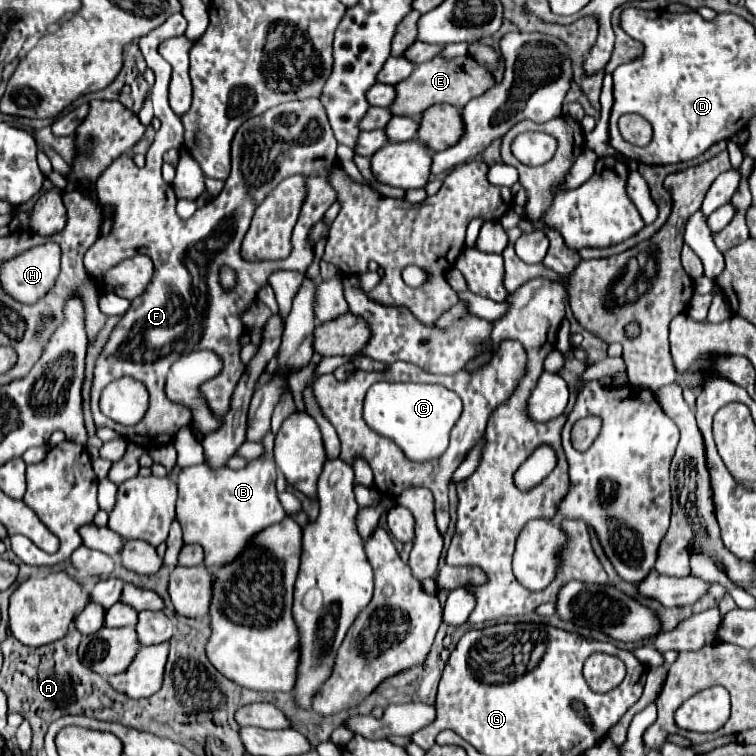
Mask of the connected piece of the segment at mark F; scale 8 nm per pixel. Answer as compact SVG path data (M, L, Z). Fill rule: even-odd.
M175 13L163 25L159 25L159 29L153 29L151 33L139 39L139 47L143 51L147 67L155 71L155 85L151 91L155 101L155 117L159 117L161 129L157 131L151 149L147 151L147 165L143 169L139 169L129 155L121 155L97 179L95 193L99 201L115 207L113 229L109 235L97 239L93 247L89 247L89 251L85 253L85 269L94 277L108 271L115 261L133 257L135 253L145 253L155 263L155 273L149 287L143 295L131 301L131 307L121 317L121 321L109 335L105 347L97 355L91 383L91 413L95 425L111 427L119 435L127 437L127 441L139 445L167 445L181 427L191 427L191 409L187 405L171 401L165 395L165 379L171 365L191 351L209 349L221 357L221 373L205 381L199 387L199 391L207 399L209 411L213 411L219 417L223 417L229 411L229 397L245 369L245 365L239 359L239 337L243 333L239 313L245 311L245 307L255 299L257 291L263 285L267 285L267 277L273 271L307 271L307 267L315 261L315 249L313 243L309 243L309 231L313 229L313 223L317 223L317 219L323 219L325 211L337 199L333 187L327 183L327 169L337 163L337 139L333 139L333 131L329 127L321 101L297 99L271 107L263 115L245 121L231 141L231 175L225 181L221 195L211 199L205 207L201 207L199 213L195 213L191 219L183 221L177 217L177 197L173 193L173 187L165 183L161 177L161 163L163 153L167 149L183 145L183 125L181 119L167 105L171 65L165 59L161 59L161 55L157 53L157 45L169 37L183 35L185 27L185 17L181 13ZM297 173L305 175L307 179L307 195L301 205L297 225L293 229L291 255L281 261L265 259L265 263L249 263L247 259L241 259L241 239L245 237L245 231L249 231L253 211L265 199L265 195L277 187L281 179ZM221 265L229 265L237 273L237 285L233 291L223 291L219 285L217 273ZM123 375L131 375L143 381L151 393L147 417L143 417L143 423L137 423L135 427L123 427L119 423L113 423L99 411L99 395L103 387Z

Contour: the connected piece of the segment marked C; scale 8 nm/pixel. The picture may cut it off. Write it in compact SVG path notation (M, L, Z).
M379 381L367 391L363 415L373 431L393 439L411 461L429 461L447 449L449 431L461 415L461 399L441 385Z

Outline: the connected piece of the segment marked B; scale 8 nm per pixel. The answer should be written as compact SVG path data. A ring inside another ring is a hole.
M267 431L265 439L261 441L265 453L259 459L253 459L243 469L232 470L228 467L209 467L209 465L195 465L185 467L177 475L177 519L183 527L183 541L197 543L205 551L205 565L207 567L221 567L233 561L247 541L259 533L263 527L271 523L279 523L285 519L285 511L277 499L275 491L275 477L277 465L273 457L273 443L275 433Z

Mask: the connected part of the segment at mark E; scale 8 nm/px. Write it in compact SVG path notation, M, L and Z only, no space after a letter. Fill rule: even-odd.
M469 55L457 57L453 61L443 61L443 59L431 59L427 63L421 63L419 67L413 69L413 75L409 79L403 79L397 83L397 99L389 105L393 115L407 115L411 119L417 119L427 107L435 103L449 103L457 109L461 109L469 99L483 95L487 89L495 85L495 79L489 71L485 71L479 63L475 63Z

